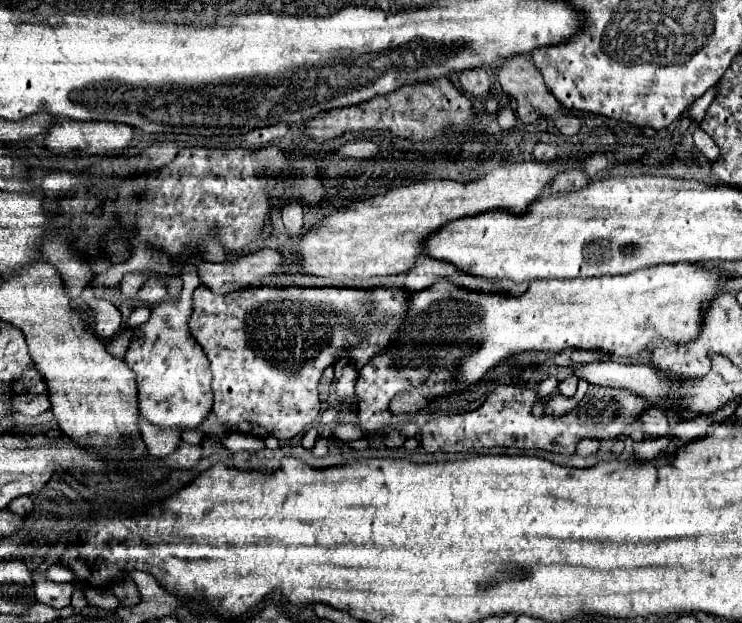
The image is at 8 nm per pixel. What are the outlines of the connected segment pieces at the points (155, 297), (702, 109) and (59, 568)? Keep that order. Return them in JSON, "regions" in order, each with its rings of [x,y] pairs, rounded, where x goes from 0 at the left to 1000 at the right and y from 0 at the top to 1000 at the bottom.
{"regions":[[[[194,462],[189,469],[189,482],[197,485],[199,491],[208,491],[213,485],[221,485],[224,482],[224,472],[221,472],[221,465],[213,465],[213,462]]],[[[962,138],[962,141],[957,141],[949,154],[943,154],[933,170],[930,170],[930,177],[927,177],[927,183],[933,186],[933,193],[938,193],[938,196],[943,196],[946,189],[949,189],[949,183],[951,183],[951,177],[954,177],[954,170],[957,170],[957,164],[965,157],[965,151],[968,151],[968,138]]],[[[84,905],[67,909],[57,925],[59,925],[62,931],[70,931],[70,934],[97,934],[97,931],[100,931],[94,912],[86,912]]]]}

